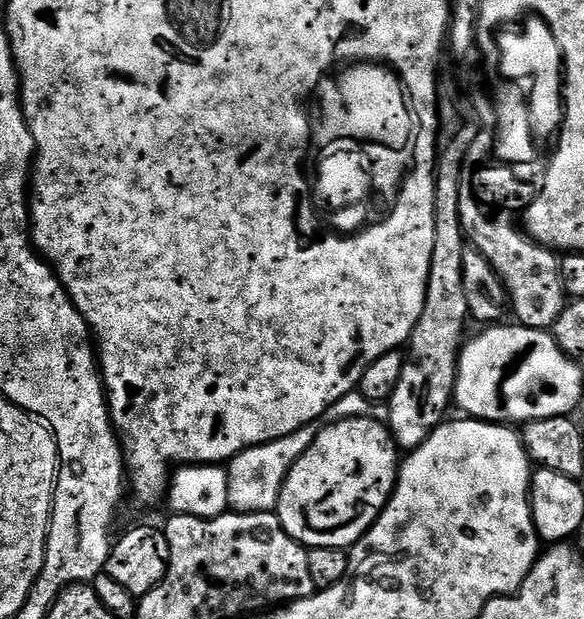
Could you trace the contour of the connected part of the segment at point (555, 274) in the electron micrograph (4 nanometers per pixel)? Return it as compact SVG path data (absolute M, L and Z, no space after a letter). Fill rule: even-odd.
M477 213L477 221L473 221L473 237L468 240L468 244L478 249L483 259L495 267L495 275L503 279L511 313L517 316L514 318L529 329L552 330L555 319L559 319L567 304L558 254L537 244L528 232L520 228L509 229L505 221L493 221L489 213ZM477 221L481 221L481 225L477 225Z

